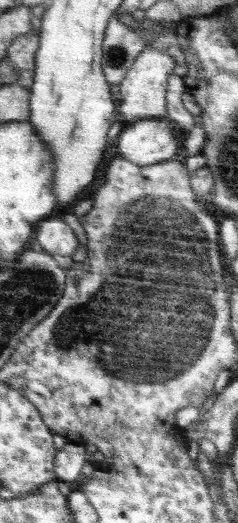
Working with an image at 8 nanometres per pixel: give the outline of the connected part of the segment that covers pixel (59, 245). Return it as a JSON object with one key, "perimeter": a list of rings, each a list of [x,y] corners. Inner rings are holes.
{"perimeter":[[[60,215],[50,217],[50,220],[44,220],[38,226],[34,242],[41,246],[42,251],[51,255],[60,254],[60,256],[70,256],[78,246],[76,234],[68,224],[62,222]]]}

